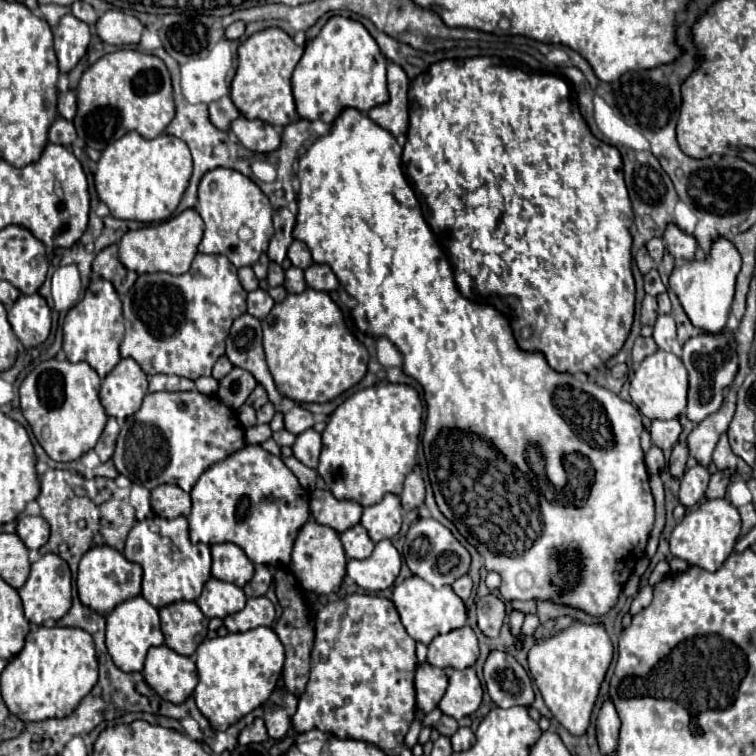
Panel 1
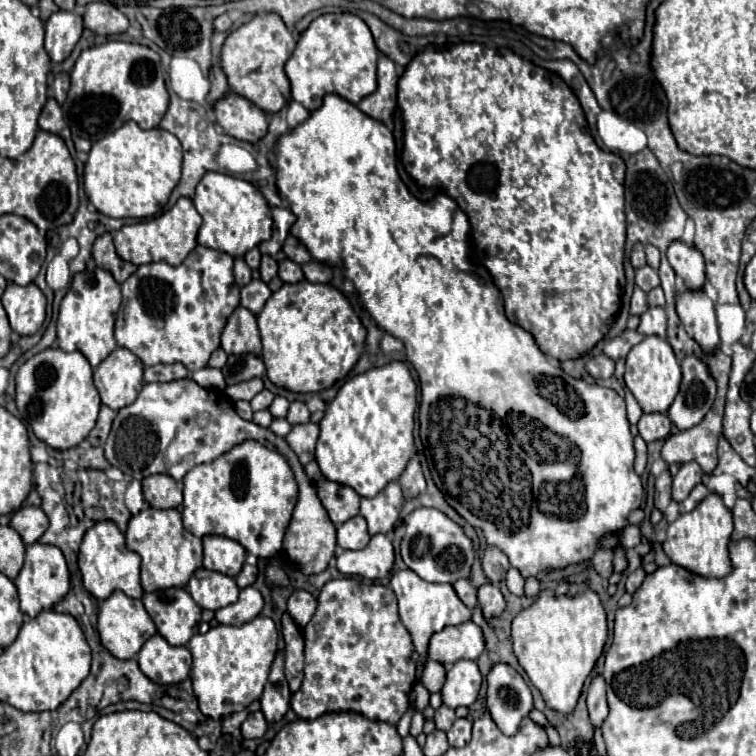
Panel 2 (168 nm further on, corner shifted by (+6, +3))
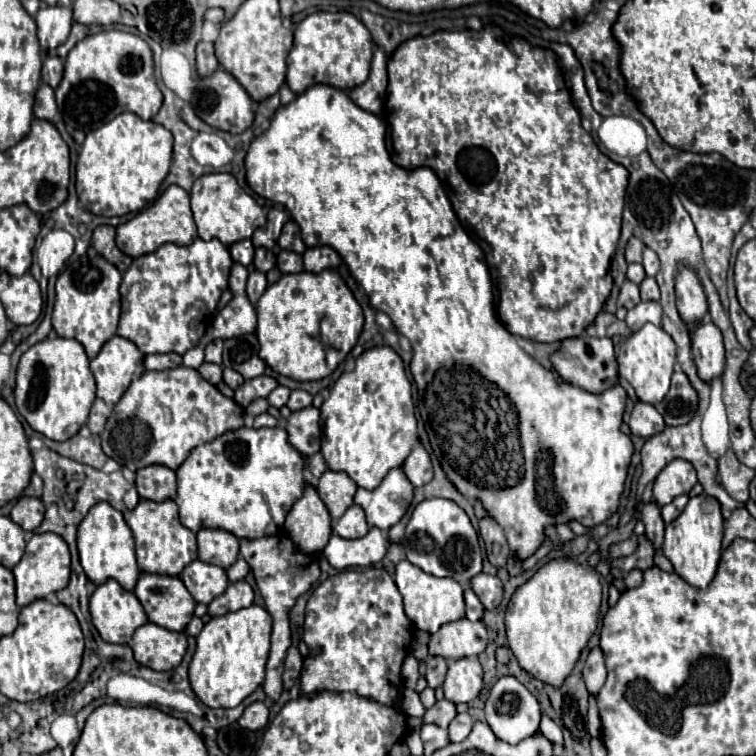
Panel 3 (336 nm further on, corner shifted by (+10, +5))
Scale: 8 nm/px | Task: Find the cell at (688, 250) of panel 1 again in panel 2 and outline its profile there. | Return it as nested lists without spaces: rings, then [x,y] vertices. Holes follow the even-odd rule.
[[[673,241],[667,249],[667,259],[669,259],[673,271],[679,277],[683,277],[685,287],[689,287],[689,289],[703,287],[705,263],[703,263],[703,255],[695,247],[689,247],[683,241]]]

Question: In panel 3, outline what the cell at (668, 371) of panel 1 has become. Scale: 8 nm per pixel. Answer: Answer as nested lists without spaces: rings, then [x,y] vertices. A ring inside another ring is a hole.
[[[643,325],[619,347],[619,355],[617,355],[619,375],[631,383],[639,401],[657,405],[667,395],[675,367],[675,349],[677,345],[671,339],[671,335],[657,325]]]

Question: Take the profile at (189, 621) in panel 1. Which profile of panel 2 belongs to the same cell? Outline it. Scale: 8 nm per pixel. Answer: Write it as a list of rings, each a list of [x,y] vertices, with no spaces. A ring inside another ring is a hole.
[[[171,587],[143,595],[143,605],[157,625],[157,631],[169,645],[187,645],[201,621],[201,607],[191,599],[187,589]]]

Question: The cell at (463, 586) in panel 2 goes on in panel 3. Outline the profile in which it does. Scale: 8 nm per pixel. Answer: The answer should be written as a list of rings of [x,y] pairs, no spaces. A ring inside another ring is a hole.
[[[469,585],[465,587],[465,603],[467,603],[467,619],[469,621],[479,621],[483,617],[485,607],[481,605],[479,597],[473,593],[473,589]]]

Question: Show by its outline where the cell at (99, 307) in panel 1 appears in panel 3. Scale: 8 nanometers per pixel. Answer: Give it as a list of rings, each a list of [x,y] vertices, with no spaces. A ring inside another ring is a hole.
[[[89,247],[81,259],[63,269],[57,277],[53,329],[59,337],[77,339],[85,347],[89,359],[97,357],[103,343],[117,333],[117,321],[121,313],[119,283],[121,283],[119,269],[105,261],[105,257],[101,257],[93,247]]]

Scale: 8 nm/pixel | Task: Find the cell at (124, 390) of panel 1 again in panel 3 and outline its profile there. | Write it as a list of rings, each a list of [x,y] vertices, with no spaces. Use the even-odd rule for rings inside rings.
[[[115,335],[91,361],[91,371],[97,381],[97,397],[107,405],[115,405],[131,381],[145,373],[143,353],[129,339]]]

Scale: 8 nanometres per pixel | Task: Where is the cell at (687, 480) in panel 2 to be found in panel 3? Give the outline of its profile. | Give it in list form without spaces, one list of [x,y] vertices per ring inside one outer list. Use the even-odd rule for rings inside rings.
[[[673,459],[653,481],[653,503],[663,507],[671,503],[677,495],[685,495],[697,483],[693,465],[683,459]]]

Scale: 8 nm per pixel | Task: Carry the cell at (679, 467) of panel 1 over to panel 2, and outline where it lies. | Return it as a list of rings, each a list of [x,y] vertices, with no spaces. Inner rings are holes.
[[[665,469],[655,481],[655,507],[661,509],[663,513],[665,513],[667,505],[671,503],[671,481],[673,481],[673,477],[671,477],[669,469]]]

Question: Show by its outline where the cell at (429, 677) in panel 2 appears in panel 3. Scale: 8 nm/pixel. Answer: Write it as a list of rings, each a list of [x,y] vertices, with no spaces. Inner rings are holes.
[[[429,657],[427,659],[427,673],[425,673],[429,687],[435,689],[435,687],[443,685],[445,675],[447,675],[447,661],[443,657]]]

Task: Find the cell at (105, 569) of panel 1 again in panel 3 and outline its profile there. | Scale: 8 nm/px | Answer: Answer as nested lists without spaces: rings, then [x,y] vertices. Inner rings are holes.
[[[101,501],[89,509],[85,519],[79,523],[77,531],[77,547],[79,559],[87,573],[87,577],[99,585],[107,579],[115,579],[123,589],[133,591],[139,579],[139,567],[135,559],[135,541],[129,525],[123,519],[123,513],[113,509],[109,503]]]

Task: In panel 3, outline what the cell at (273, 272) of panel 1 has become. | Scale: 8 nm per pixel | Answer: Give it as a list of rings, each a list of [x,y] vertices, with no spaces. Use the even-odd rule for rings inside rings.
[[[257,247],[257,249],[255,249],[253,265],[255,265],[259,271],[263,271],[263,273],[267,273],[269,269],[273,269],[273,267],[275,267],[275,255],[273,255],[273,251],[269,251],[269,249],[265,249],[265,247]]]

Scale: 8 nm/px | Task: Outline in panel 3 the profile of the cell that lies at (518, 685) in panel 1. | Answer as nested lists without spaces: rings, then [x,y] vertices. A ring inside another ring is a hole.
[[[501,677],[491,687],[491,693],[489,693],[489,699],[485,701],[483,711],[485,711],[487,725],[491,727],[495,737],[509,745],[517,745],[525,737],[533,737],[539,733],[539,721],[541,721],[539,703],[537,703],[535,695],[523,683],[519,683],[515,677]]]

